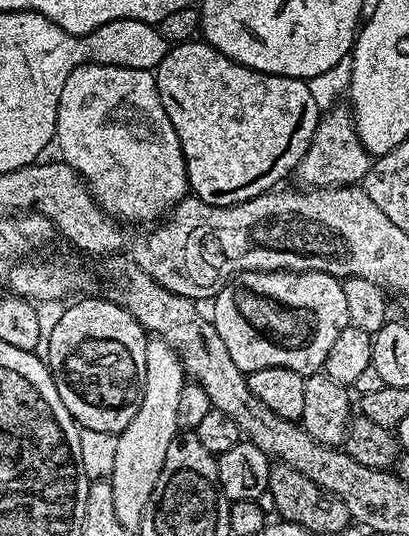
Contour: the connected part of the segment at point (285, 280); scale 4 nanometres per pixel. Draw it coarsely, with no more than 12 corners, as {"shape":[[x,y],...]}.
{"shape":[[238,272],[210,319],[246,374],[323,369],[349,327],[325,272]]}

